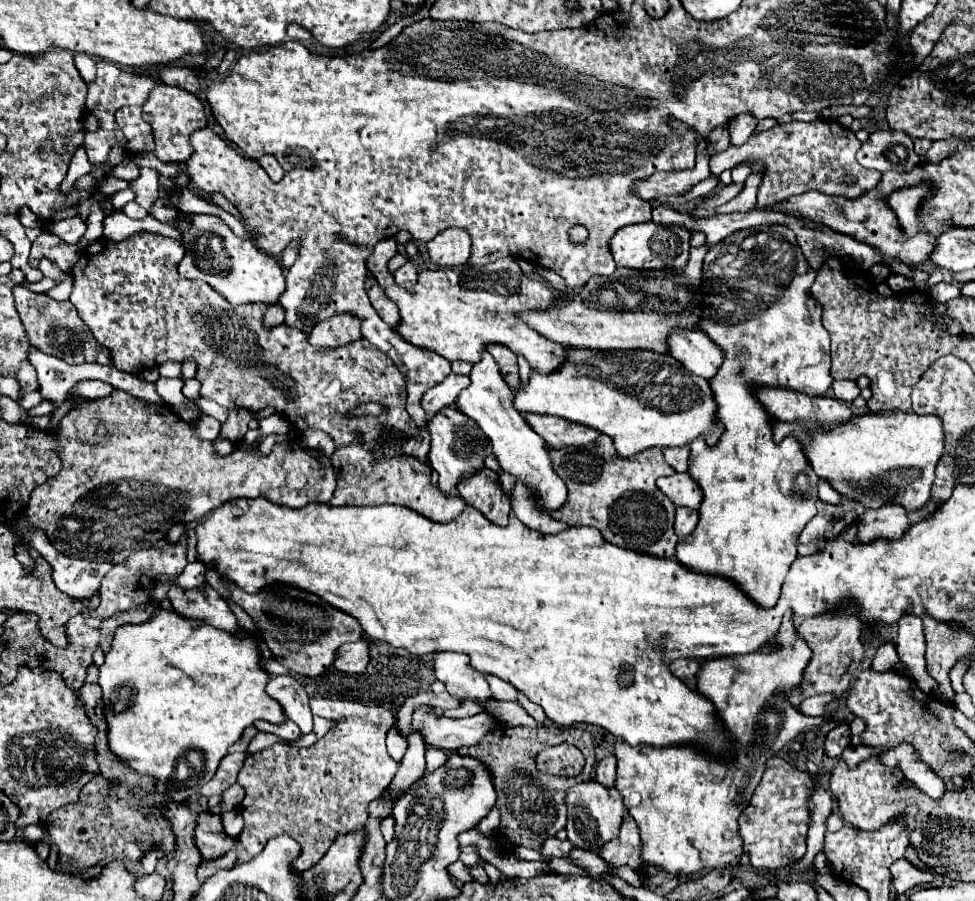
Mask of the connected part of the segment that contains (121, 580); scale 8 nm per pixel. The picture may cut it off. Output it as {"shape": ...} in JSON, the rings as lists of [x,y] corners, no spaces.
{"shape":[[[185,537],[179,539],[179,543],[171,545],[167,543],[167,539],[161,539],[157,545],[145,549],[145,551],[137,551],[133,555],[129,555],[129,559],[121,565],[115,565],[101,581],[101,605],[95,611],[85,611],[83,617],[85,619],[109,619],[111,615],[119,613],[119,611],[127,611],[139,605],[149,605],[149,593],[153,589],[153,577],[155,575],[179,575],[181,569],[185,569],[187,565],[187,547],[185,547]]]}

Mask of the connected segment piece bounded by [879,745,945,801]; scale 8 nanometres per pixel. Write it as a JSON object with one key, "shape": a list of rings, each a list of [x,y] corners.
{"shape":[[[905,745],[905,751],[897,751],[897,747],[895,747],[895,749],[887,751],[887,753],[883,753],[879,757],[879,761],[883,765],[891,767],[891,769],[897,769],[899,767],[903,771],[903,775],[909,781],[913,781],[921,791],[925,791],[931,799],[939,801],[943,797],[945,783],[937,777],[937,773],[933,769],[929,769],[929,765],[925,765],[917,757],[913,745]]]}

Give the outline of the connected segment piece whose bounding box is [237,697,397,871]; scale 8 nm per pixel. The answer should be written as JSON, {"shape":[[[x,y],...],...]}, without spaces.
{"shape":[[[317,697],[311,699],[311,711],[313,715],[325,717],[325,719],[343,719],[337,727],[333,727],[323,739],[319,739],[315,745],[299,749],[295,755],[295,749],[291,745],[271,745],[255,755],[247,755],[243,769],[239,771],[237,783],[245,789],[245,797],[239,805],[239,811],[245,819],[245,827],[239,835],[239,843],[247,849],[251,857],[259,855],[265,847],[265,843],[271,837],[277,835],[291,835],[301,845],[301,857],[293,861],[293,869],[307,871],[319,859],[327,853],[331,843],[337,835],[347,835],[359,831],[367,821],[367,807],[373,799],[381,795],[381,789],[385,789],[397,771],[397,761],[393,761],[385,749],[385,735],[387,729],[393,725],[393,711],[383,705],[363,705],[355,701],[345,699],[329,699],[329,697]]]}

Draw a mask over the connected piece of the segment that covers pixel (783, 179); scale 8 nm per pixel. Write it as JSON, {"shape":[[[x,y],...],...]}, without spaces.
{"shape":[[[815,119],[811,123],[791,121],[763,133],[753,133],[745,145],[729,147],[729,151],[741,153],[747,161],[759,159],[765,163],[765,177],[757,193],[757,207],[763,209],[813,189],[825,195],[843,195],[847,199],[865,195],[879,183],[881,173],[865,169],[855,161],[859,147],[861,141],[851,129],[835,121]]]}

